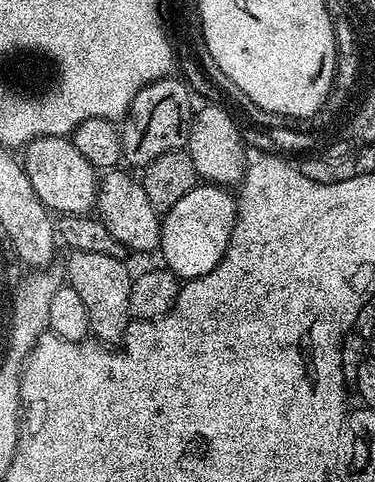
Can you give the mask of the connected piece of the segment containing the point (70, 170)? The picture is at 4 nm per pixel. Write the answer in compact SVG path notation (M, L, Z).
M41 135L33 138L22 152L27 160L32 162L26 171L30 177L30 185L34 185L34 193L38 193L49 212L82 215L93 210L98 171L90 166L86 157L82 157L82 153L78 153L78 149L74 149L71 138L62 135Z

